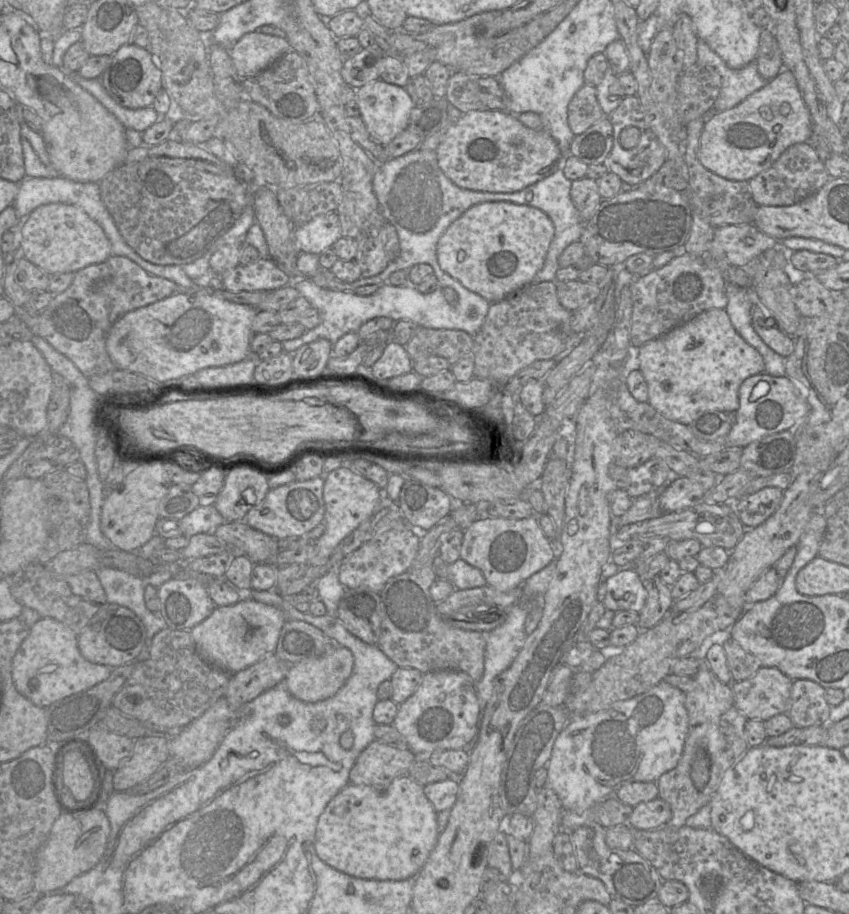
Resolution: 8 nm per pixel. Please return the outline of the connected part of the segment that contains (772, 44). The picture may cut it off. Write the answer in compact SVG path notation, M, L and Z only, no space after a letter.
M761 29L755 61L758 73L767 80L786 70L777 41L768 29Z

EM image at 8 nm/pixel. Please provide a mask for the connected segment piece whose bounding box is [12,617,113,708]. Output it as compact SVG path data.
M53 618L34 623L12 659L12 680L16 690L34 705L45 708L104 681L112 667L87 661L80 653L77 634Z

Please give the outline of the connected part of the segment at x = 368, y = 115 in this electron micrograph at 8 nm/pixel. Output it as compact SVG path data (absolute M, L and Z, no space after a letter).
M380 79L356 89L356 102L369 134L382 145L407 129L410 112L415 107L405 88Z

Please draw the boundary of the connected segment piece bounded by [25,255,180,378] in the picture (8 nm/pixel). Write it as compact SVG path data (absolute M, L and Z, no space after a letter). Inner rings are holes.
M111 255L104 262L88 265L75 272L71 285L55 294L50 303L25 324L33 335L45 339L89 378L115 368L106 349L106 339L111 327L121 316L179 290L175 282L148 273L129 258Z

